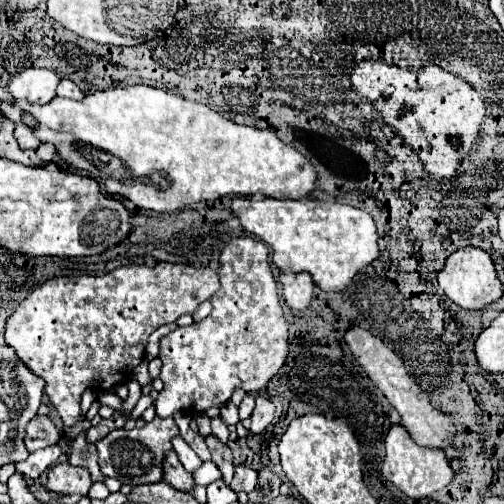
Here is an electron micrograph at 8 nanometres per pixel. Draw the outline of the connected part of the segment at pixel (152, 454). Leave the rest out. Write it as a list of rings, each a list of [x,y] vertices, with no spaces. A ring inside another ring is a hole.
[[[158,416],[152,422],[148,422],[144,428],[112,430],[108,436],[96,442],[98,464],[100,464],[102,474],[118,478],[122,484],[128,484],[128,486],[160,482],[162,480],[162,458],[166,452],[172,450],[170,440],[176,434],[178,434],[176,422],[172,418],[158,418]]]

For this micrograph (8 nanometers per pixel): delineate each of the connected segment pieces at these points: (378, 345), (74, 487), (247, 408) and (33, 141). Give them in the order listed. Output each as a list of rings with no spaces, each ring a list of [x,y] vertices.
[[[360,326],[350,328],[350,332],[346,334],[346,344],[350,346],[356,362],[368,372],[372,382],[384,392],[388,402],[398,410],[398,414],[402,416],[402,426],[406,426],[406,430],[416,440],[416,444],[442,450],[450,464],[462,460],[462,452],[456,450],[456,446],[452,444],[452,438],[456,434],[456,426],[454,426],[452,418],[444,410],[440,410],[438,406],[434,406],[430,402],[428,394],[406,372],[400,356],[396,356],[380,338],[372,336],[368,330],[362,330]]]
[[[68,462],[56,464],[48,472],[48,484],[46,490],[50,492],[62,492],[62,494],[80,494],[86,496],[92,486],[90,474],[84,468],[76,468]]]
[[[246,394],[244,400],[242,400],[240,406],[238,406],[238,416],[240,416],[240,420],[246,420],[246,418],[252,414],[252,410],[254,410],[254,396],[252,396],[252,394]]]
[[[18,124],[18,126],[16,126],[14,136],[16,136],[20,148],[38,148],[38,146],[40,146],[40,140],[38,140],[36,134],[32,132],[32,128],[28,128],[28,126],[24,126],[24,124]]]

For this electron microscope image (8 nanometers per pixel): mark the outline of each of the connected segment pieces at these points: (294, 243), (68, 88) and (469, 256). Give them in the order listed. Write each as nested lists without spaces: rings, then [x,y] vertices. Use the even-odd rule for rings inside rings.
[[[236,198],[232,202],[234,214],[240,218],[242,228],[262,242],[270,244],[274,250],[274,264],[282,272],[308,272],[316,286],[324,292],[344,292],[354,276],[368,264],[380,258],[378,234],[372,216],[360,208],[338,204],[338,202],[320,202],[320,200],[288,200],[288,198]]]
[[[60,80],[58,84],[58,96],[64,96],[64,98],[74,98],[74,100],[82,100],[84,94],[82,90],[72,82],[72,80]]]
[[[474,246],[460,248],[448,256],[444,268],[438,272],[438,284],[454,304],[466,310],[482,310],[484,306],[502,296],[502,282],[498,280],[490,254]]]

